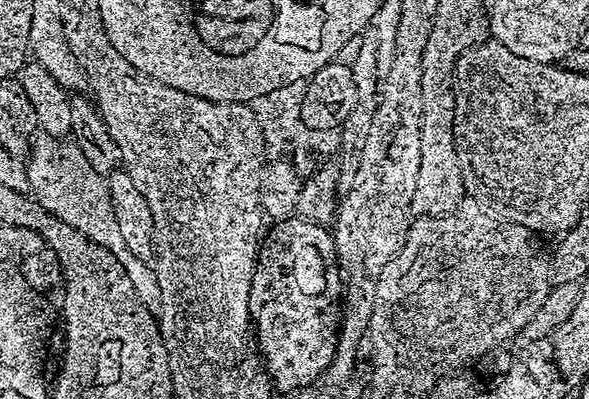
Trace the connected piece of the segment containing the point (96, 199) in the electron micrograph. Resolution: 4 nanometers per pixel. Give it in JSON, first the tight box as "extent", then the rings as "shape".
{"extent":[26,134,161,309],"shape":[[[39,134],[36,137],[35,145],[27,156],[26,191],[45,210],[49,210],[49,214],[61,218],[61,222],[69,222],[73,230],[81,230],[81,234],[97,242],[97,246],[105,246],[105,250],[109,250],[113,258],[121,262],[125,275],[129,277],[129,282],[133,282],[133,291],[137,293],[139,301],[146,308],[158,309],[161,286],[157,286],[157,274],[154,267],[144,257],[132,254],[125,247],[125,241],[121,238],[117,222],[113,218],[111,199],[100,169],[94,168],[74,143],[64,142],[62,139],[46,134]]]}

